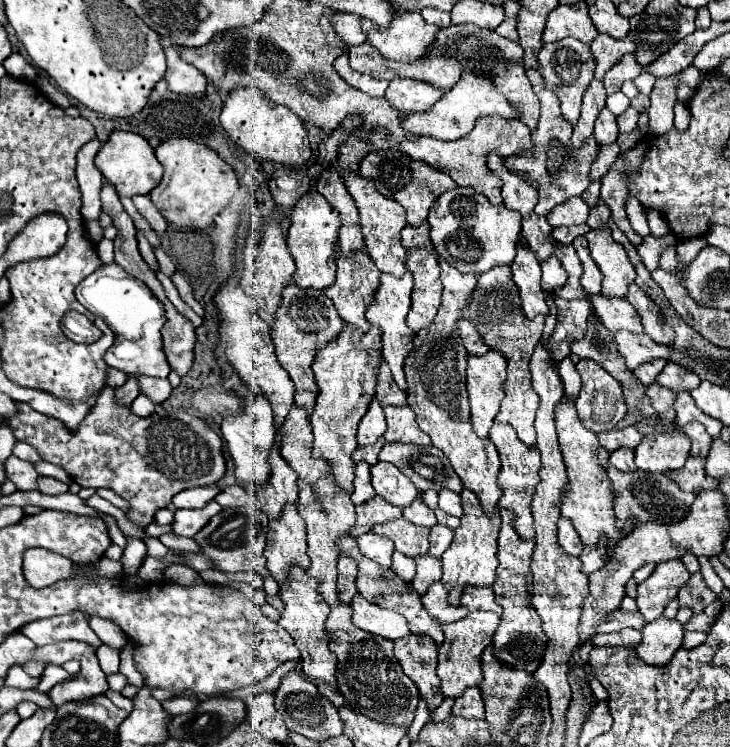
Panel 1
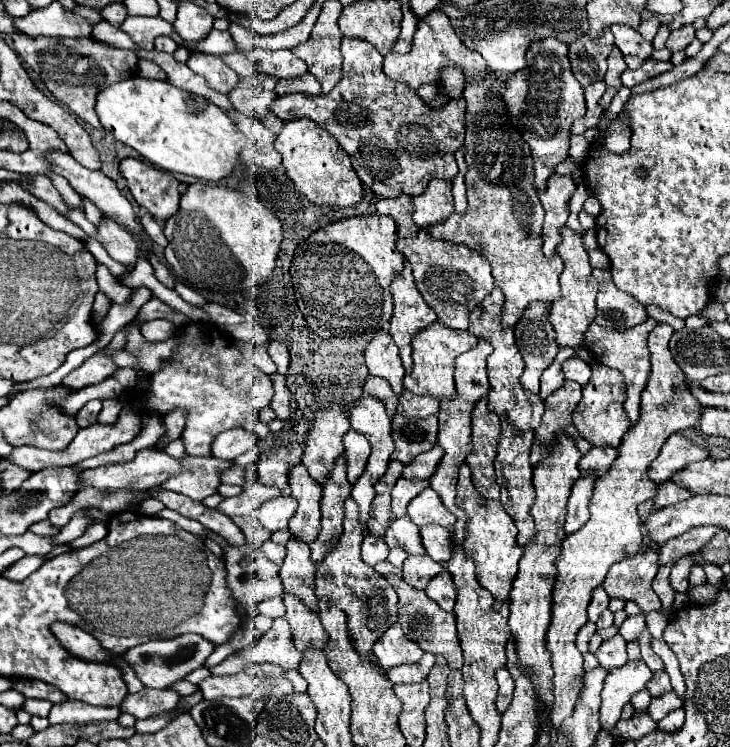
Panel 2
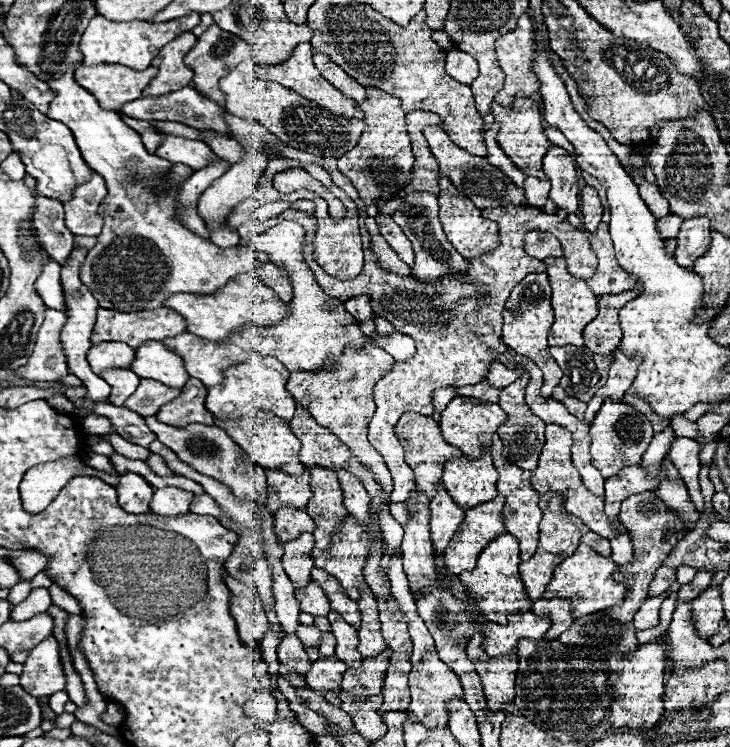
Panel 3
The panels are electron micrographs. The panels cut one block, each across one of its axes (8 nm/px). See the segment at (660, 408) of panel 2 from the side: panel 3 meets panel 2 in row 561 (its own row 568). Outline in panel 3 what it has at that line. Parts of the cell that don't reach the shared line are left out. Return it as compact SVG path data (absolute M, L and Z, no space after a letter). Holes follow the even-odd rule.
M580 544L574 556L566 558L556 570L546 586L546 592L542 594L544 598L568 598L574 606L574 618L594 614L612 606L622 604L624 598L624 584L614 580L614 572L618 570L618 564L614 564L610 558L604 558L596 550L592 550L586 544Z

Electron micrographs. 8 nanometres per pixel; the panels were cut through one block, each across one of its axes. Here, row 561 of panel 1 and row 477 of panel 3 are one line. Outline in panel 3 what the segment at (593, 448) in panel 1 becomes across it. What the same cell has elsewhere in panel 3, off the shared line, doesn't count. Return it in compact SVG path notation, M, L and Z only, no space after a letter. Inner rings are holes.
M606 400L590 426L590 454L592 454L590 462L600 470L604 478L610 478L626 466L640 464L642 454L646 452L652 436L654 436L652 422L644 414L636 412L634 408L622 402Z

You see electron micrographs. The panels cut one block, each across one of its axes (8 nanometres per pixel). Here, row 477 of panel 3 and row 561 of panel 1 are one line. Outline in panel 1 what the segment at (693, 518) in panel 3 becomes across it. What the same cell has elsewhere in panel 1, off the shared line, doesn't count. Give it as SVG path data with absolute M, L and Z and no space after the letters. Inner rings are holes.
M678 558L658 564L652 576L638 584L636 602L644 620L658 620L662 610L676 598L678 590L688 582L688 578L690 574Z

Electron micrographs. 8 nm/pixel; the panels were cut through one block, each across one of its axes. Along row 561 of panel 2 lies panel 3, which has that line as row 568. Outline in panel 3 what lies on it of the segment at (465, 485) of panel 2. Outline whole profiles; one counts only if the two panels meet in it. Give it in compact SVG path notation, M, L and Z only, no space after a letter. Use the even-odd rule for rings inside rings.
M512 534L496 536L480 554L478 564L474 570L466 570L460 574L460 580L466 584L472 600L480 608L480 612L496 624L506 624L506 616L514 612L528 612L532 610L532 602L528 600L522 578L520 578L520 548L518 540Z

